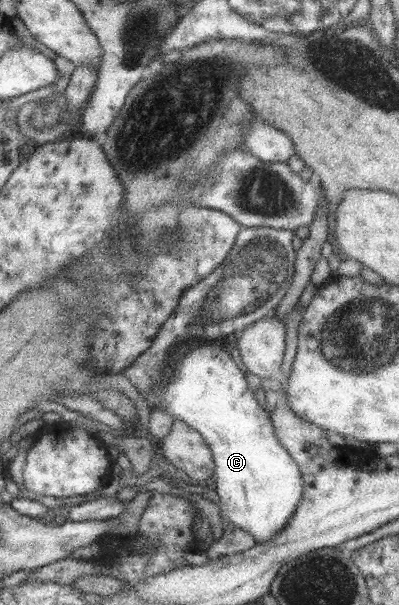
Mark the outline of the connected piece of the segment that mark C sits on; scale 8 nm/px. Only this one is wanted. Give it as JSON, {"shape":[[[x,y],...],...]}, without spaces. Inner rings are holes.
{"shape":[[[205,342],[199,343],[196,348],[190,349],[183,358],[178,359],[177,362],[172,363],[172,370],[170,374],[166,374],[166,380],[162,381],[161,387],[155,390],[155,399],[150,402],[151,405],[160,406],[165,412],[169,413],[173,419],[180,420],[187,426],[196,430],[201,438],[205,441],[205,444],[211,451],[211,456],[214,462],[214,469],[212,476],[216,479],[216,493],[219,498],[220,511],[227,518],[228,522],[231,522],[233,526],[241,528],[248,534],[250,534],[255,542],[260,543],[268,541],[273,535],[280,533],[289,515],[295,510],[297,504],[299,504],[302,491],[301,473],[297,468],[297,463],[287,454],[287,451],[278,443],[277,437],[274,433],[273,425],[270,421],[270,415],[265,411],[264,407],[261,407],[254,397],[254,393],[249,390],[249,386],[245,383],[245,376],[241,372],[240,368],[236,365],[236,362],[232,359],[232,356],[219,347],[218,343]]]}

